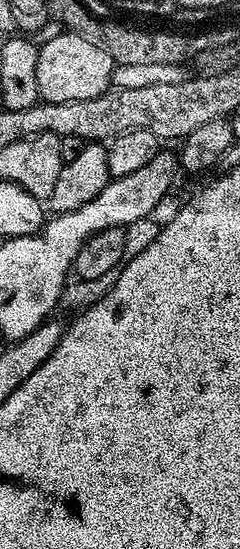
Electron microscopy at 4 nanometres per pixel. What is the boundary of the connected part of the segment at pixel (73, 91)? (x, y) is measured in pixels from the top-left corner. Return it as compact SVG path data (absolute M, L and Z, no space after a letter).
M63 30L52 40L42 41L37 58L37 86L43 100L49 102L81 102L81 98L97 98L112 87L111 75L116 62L93 42Z

